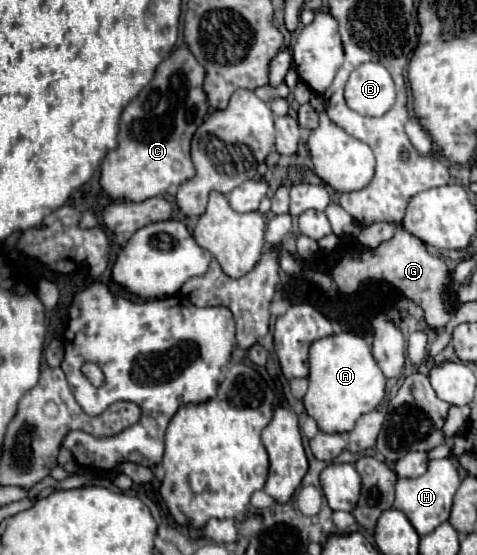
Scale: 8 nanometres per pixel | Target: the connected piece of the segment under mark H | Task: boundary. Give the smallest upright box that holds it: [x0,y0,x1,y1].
[394,459,460,535]

